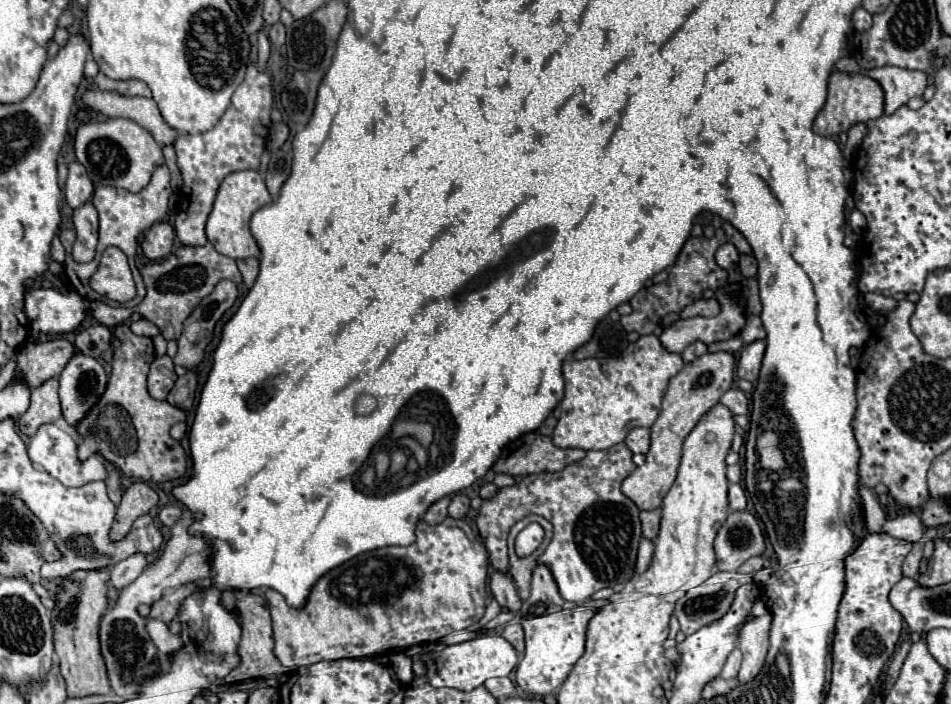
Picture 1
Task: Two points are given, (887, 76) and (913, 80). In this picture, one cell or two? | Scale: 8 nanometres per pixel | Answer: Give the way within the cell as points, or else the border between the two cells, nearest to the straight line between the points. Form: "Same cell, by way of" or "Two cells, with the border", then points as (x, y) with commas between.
Same cell, by way of (894, 72)

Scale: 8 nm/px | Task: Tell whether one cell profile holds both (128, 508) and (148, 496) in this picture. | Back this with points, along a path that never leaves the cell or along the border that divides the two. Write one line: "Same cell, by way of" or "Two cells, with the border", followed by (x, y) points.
Same cell, by way of (137, 503)

